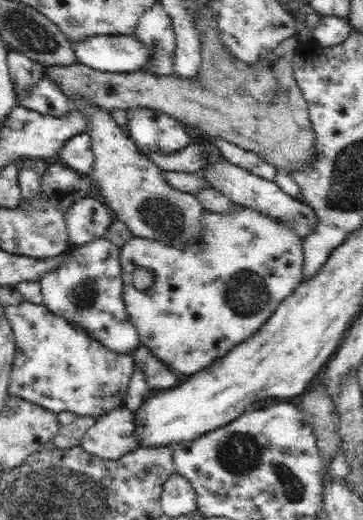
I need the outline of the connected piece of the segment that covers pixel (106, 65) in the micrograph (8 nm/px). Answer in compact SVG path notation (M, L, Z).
M133 34L97 35L71 41L71 45L79 62L112 74L139 71L151 59L149 48Z

